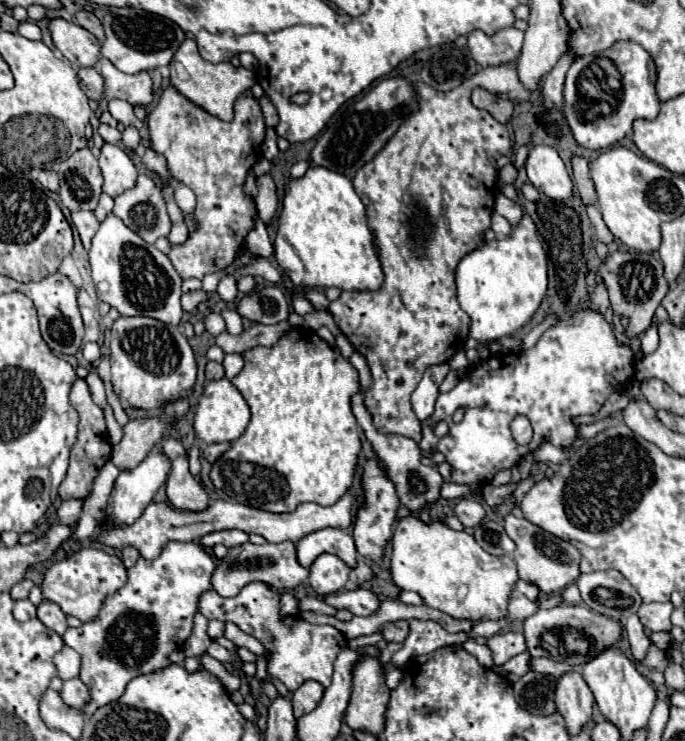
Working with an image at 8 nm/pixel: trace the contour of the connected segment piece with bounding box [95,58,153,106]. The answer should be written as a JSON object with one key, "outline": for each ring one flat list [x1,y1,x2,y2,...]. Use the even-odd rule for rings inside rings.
{"outline":[[101,58,97,62,95,70,105,78,105,96,107,98,119,98,133,106,151,104,153,88,151,88,151,78,147,72,139,72,133,76,123,74,107,58]]}

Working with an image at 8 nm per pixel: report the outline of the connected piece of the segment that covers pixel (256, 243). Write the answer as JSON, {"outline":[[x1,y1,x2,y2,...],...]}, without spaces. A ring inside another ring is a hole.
{"outline":[[257,218,257,222,255,222,255,228,247,234,245,248,247,248,251,254,261,254,263,258,271,258,271,254,273,254,273,246,271,246,267,228,265,228,265,224,263,224,259,218]]}

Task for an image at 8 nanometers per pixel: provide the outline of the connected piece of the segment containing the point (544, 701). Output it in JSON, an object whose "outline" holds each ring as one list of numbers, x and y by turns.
{"outline":[[531,670,513,684,515,700,519,702,521,708,525,708,531,714,551,716,557,710,555,684,557,684,557,678]]}

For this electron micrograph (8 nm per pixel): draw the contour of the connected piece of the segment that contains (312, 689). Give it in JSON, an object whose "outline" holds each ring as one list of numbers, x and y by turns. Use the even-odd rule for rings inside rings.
{"outline":[[307,680,303,686,299,686,291,698,293,708,295,708,295,716,301,718,303,714,309,714,311,710,315,710,323,698,323,690,325,688,315,680]]}

